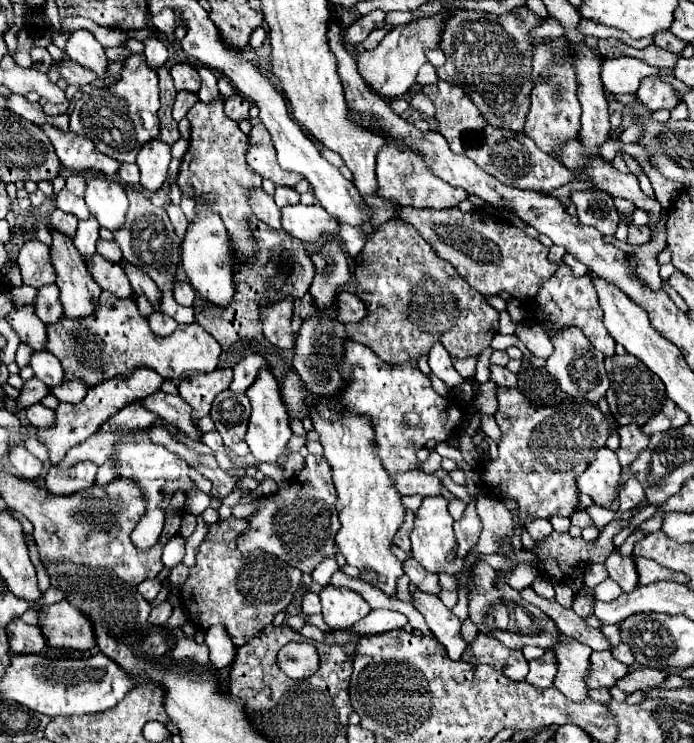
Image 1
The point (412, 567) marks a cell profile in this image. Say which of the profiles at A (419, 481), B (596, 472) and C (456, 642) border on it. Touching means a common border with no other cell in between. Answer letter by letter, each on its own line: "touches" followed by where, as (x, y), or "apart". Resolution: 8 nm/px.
A: apart
B: apart
C: touches (428, 592)

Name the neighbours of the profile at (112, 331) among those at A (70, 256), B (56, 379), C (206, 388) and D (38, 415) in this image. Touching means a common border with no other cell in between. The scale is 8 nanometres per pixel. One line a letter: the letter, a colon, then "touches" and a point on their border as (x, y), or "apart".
A: touches (88, 315)
B: touches (58, 360)
C: touches (194, 372)
D: apart

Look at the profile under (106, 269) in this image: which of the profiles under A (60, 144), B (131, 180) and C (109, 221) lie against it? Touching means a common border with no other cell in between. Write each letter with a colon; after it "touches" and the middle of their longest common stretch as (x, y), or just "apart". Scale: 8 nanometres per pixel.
A: apart
B: apart
C: apart

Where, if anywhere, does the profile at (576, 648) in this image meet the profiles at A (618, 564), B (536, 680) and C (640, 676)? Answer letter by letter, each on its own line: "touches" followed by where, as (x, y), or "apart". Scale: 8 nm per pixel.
A: apart
B: touches (556, 665)
C: apart

